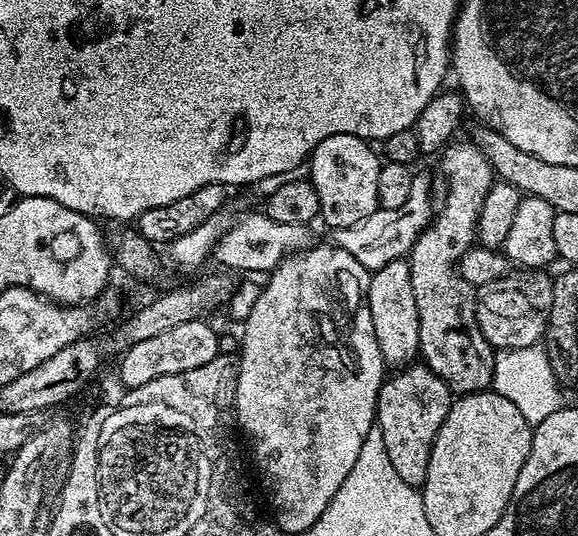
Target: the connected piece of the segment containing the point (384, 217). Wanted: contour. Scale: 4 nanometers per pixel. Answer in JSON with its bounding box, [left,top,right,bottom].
[335,175,434,270]

